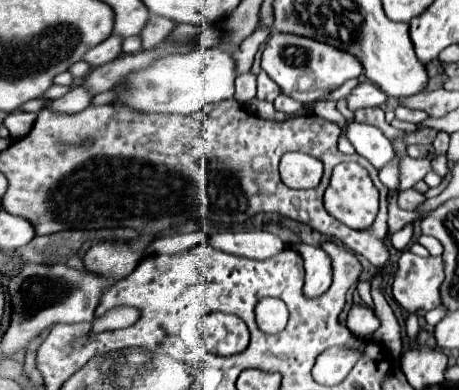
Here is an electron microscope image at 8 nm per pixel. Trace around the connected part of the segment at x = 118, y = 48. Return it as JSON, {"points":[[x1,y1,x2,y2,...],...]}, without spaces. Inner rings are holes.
{"points":[[112,33,106,41,102,41,96,47,92,47,84,55,84,61,88,61,92,67,98,67,98,65,104,65,104,63,116,59,120,53,122,53,122,37,118,37,118,35]]}

